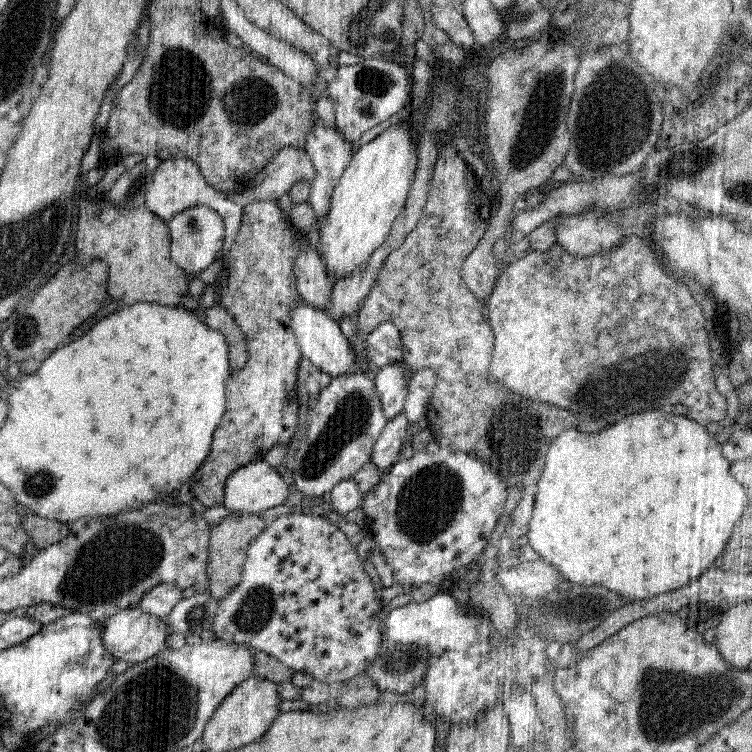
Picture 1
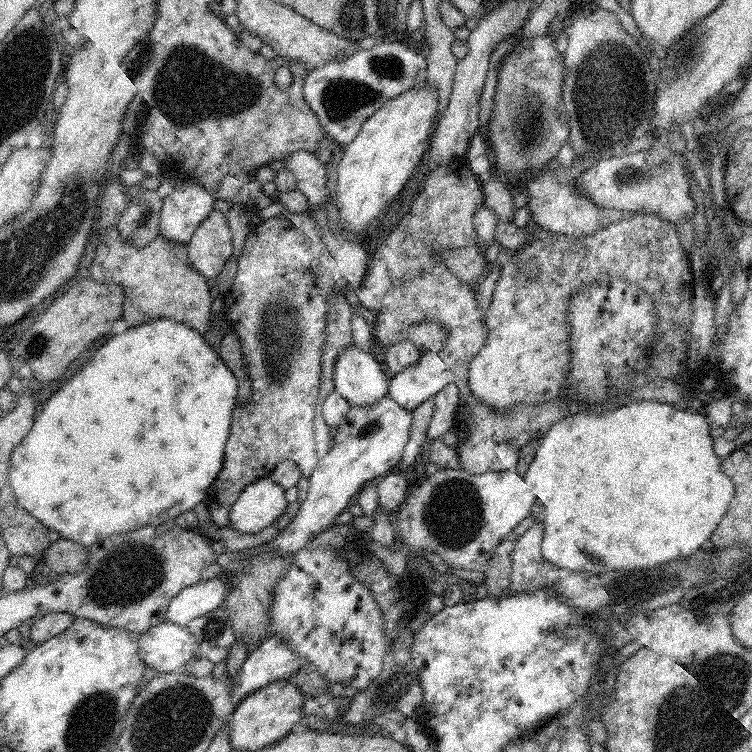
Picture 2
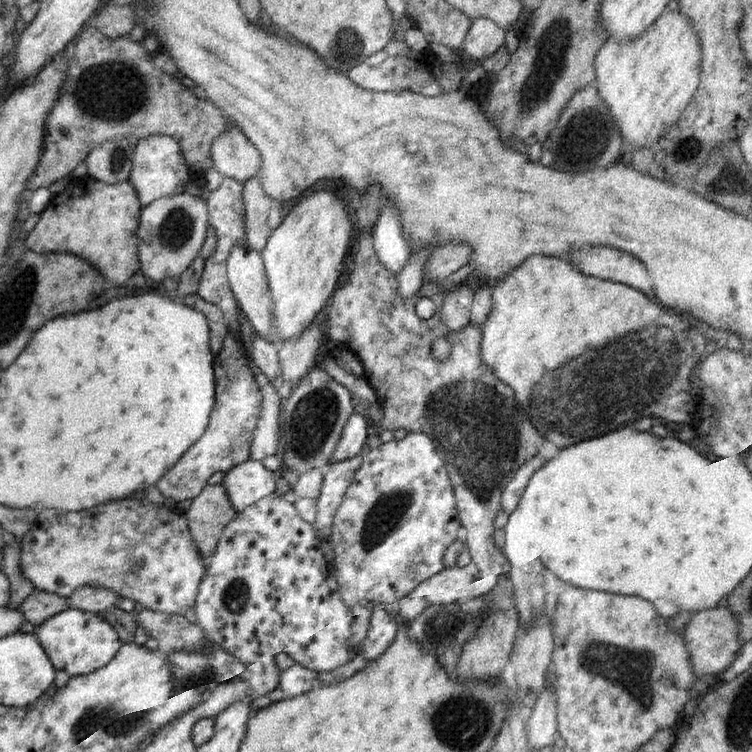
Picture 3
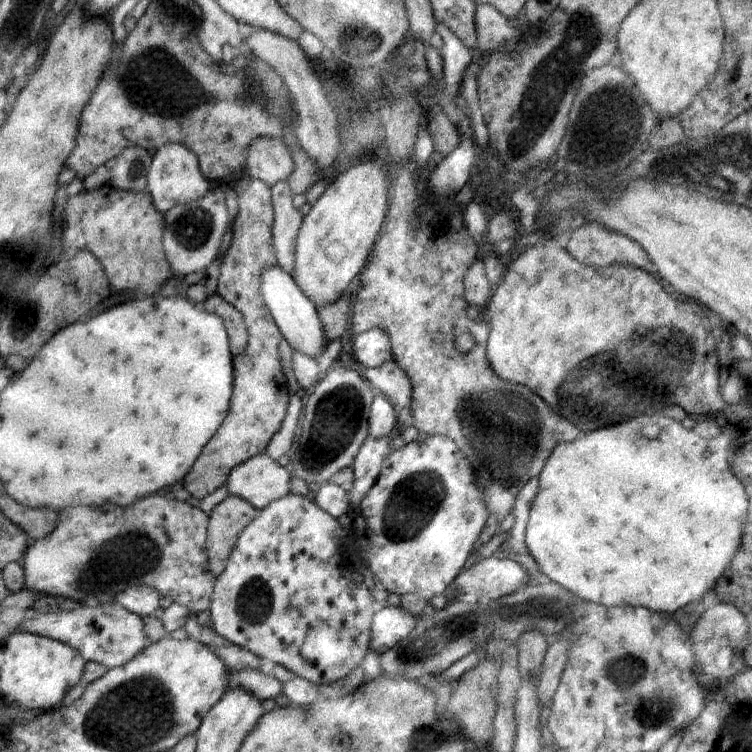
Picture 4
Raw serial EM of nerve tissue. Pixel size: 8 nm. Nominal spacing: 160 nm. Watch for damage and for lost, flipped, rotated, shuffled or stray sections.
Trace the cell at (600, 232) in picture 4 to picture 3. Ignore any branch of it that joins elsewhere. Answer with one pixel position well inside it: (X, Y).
(606, 263)

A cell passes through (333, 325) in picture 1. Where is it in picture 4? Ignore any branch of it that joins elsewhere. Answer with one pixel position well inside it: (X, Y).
(296, 316)

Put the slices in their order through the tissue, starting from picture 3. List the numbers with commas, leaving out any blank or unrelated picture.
3, 4, 1, 2

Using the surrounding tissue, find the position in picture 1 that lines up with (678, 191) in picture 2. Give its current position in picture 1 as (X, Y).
(689, 202)

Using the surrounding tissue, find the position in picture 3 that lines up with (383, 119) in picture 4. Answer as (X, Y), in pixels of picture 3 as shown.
(370, 126)

